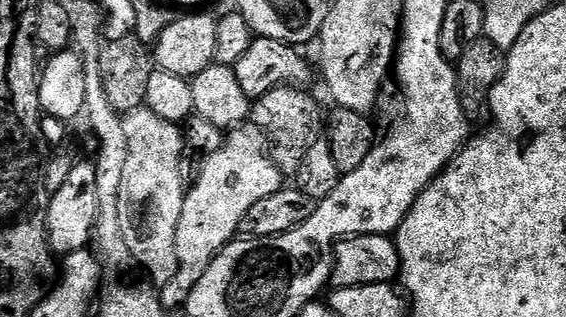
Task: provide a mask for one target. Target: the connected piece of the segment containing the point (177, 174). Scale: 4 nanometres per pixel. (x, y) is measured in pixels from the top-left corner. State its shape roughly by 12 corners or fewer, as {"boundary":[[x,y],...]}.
{"boundary":[[142,106],[124,117],[119,226],[154,285],[179,270],[185,137]]}

